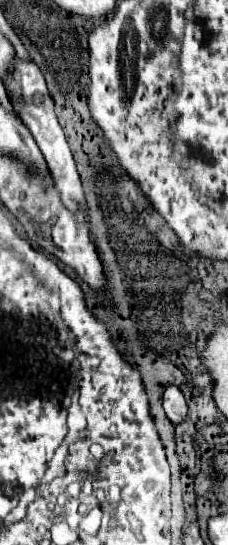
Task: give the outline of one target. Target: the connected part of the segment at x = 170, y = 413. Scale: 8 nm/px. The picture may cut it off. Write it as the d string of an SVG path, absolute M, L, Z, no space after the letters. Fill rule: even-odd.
M168 386L164 392L164 410L172 424L180 424L188 416L188 404L184 400L184 394L176 386Z

